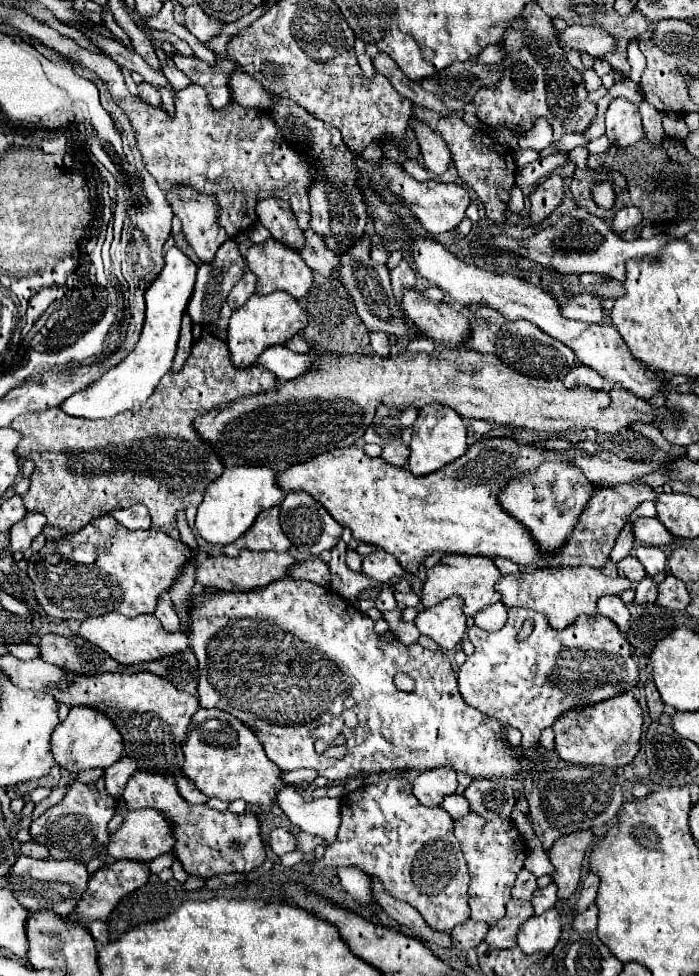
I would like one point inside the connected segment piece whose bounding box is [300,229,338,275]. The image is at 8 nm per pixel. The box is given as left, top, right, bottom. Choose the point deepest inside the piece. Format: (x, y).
(320, 258)

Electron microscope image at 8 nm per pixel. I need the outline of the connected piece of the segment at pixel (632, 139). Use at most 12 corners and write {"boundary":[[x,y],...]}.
{"boundary":[[624,97],[606,111],[606,137],[628,147],[642,139],[638,107]]}

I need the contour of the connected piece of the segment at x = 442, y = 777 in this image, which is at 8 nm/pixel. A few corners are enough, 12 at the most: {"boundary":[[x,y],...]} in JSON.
{"boundary":[[440,767],[420,773],[412,793],[436,807],[456,793],[456,771]]}

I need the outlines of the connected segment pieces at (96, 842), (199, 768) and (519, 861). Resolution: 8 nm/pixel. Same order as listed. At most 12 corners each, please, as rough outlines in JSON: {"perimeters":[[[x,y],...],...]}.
{"perimeters":[[[74,781],[32,821],[52,859],[106,851],[116,801]],[[200,707],[182,775],[206,797],[268,807],[284,787],[256,735]],[[510,819],[454,821],[474,921],[494,925],[524,867]]]}

